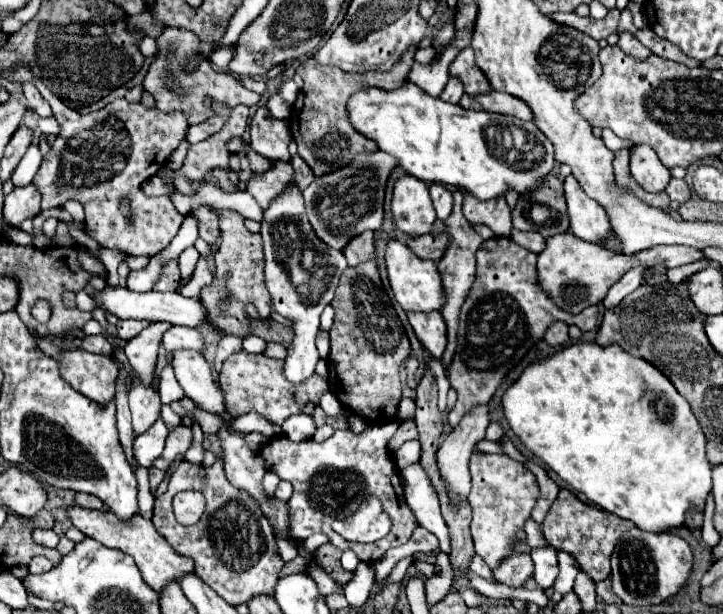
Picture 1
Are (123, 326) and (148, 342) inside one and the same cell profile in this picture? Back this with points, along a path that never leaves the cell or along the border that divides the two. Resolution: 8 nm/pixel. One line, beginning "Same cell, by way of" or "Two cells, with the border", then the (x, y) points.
Two cells, with the border (127, 341), (132, 340), (133, 338), (135, 338), (135, 336), (138, 336), (145, 328), (147, 328), (147, 326), (150, 326), (152, 323)

